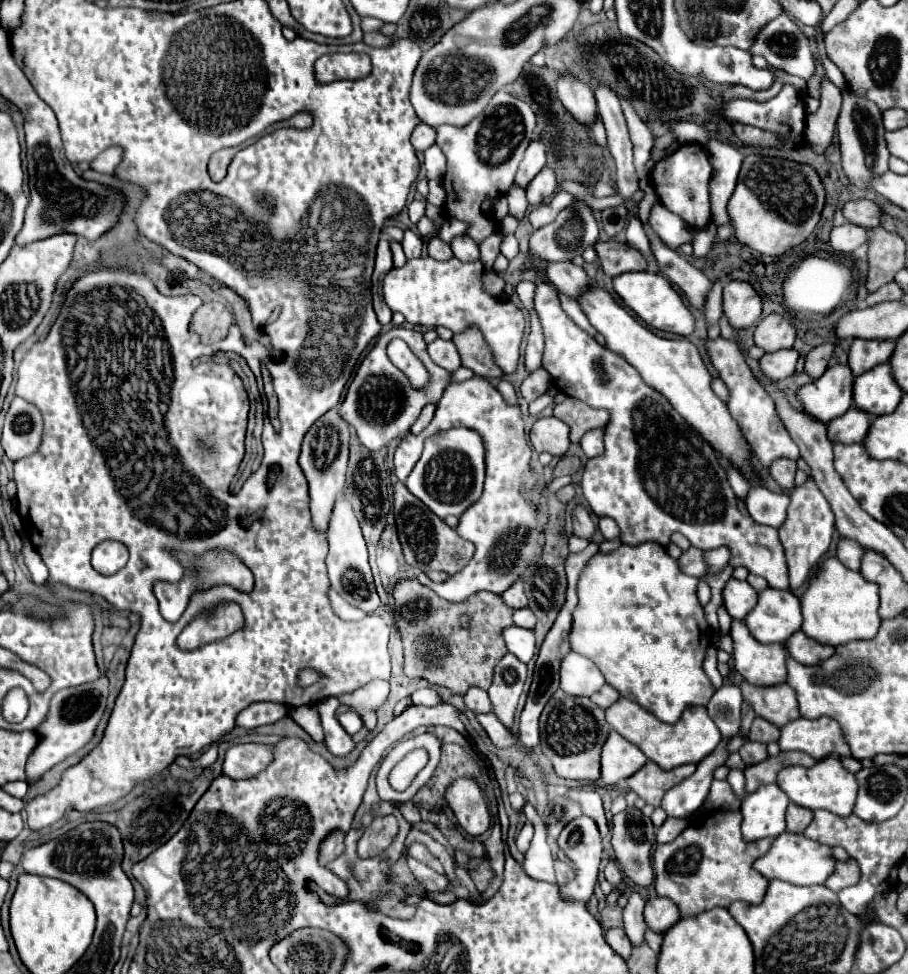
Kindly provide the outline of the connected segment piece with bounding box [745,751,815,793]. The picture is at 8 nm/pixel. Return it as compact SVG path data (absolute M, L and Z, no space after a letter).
M791 751L791 753L779 753L777 757L767 757L765 761L751 765L745 769L745 779L747 779L747 793L757 791L761 785L765 783L775 783L777 773L785 767L785 765L803 765L803 767L811 767L815 763L813 757L801 753L801 751Z

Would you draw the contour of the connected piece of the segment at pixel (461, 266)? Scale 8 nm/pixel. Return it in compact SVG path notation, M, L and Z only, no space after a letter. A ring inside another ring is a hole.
M431 257L407 259L403 267L393 267L387 273L383 281L383 297L391 311L403 313L413 325L443 325L453 333L461 333L469 325L477 325L495 355L495 363L505 367L505 375L511 375L519 363L519 345L523 339L525 319L511 301L501 301L485 293L481 275L483 265L479 261L464 263L455 257L447 261L435 261Z

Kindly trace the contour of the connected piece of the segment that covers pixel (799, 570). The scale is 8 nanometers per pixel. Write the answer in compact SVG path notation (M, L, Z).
M813 479L795 487L793 493L791 493L791 505L789 505L789 511L787 511L787 521L779 529L779 539L783 543L785 559L787 559L787 565L789 565L791 589L797 589L805 583L811 569L819 563L823 553L829 549L833 531L835 531L835 515L829 507L827 499L821 495L819 487L813 483Z

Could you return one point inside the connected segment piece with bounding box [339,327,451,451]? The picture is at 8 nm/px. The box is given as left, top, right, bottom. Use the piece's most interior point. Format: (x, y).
(381, 406)

